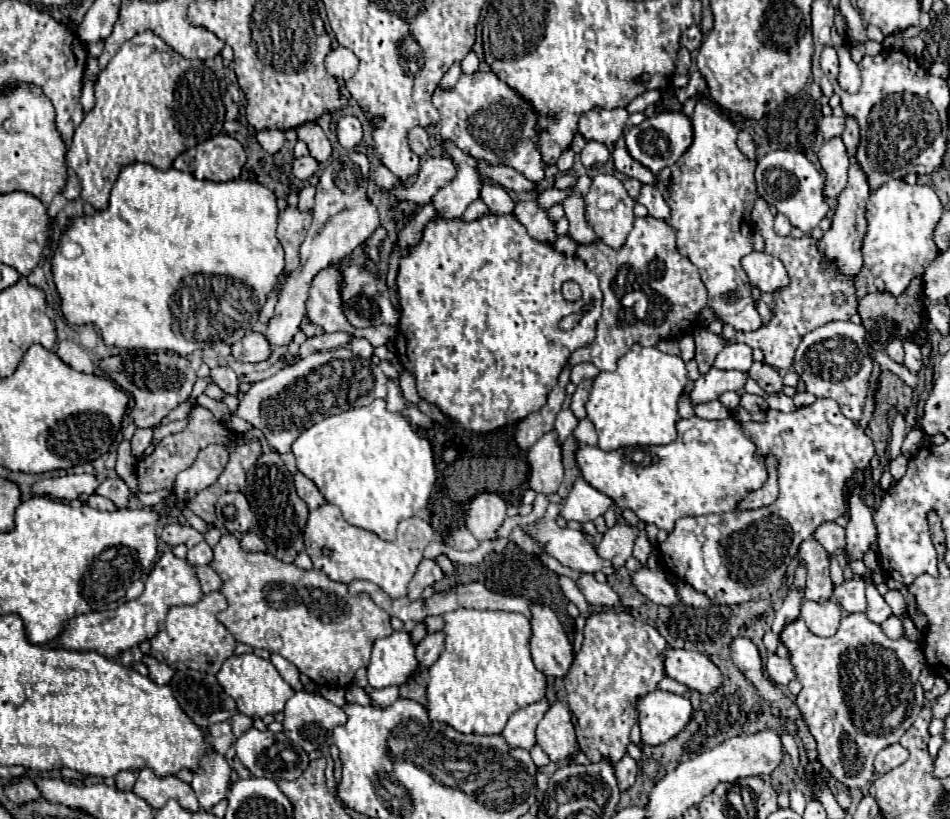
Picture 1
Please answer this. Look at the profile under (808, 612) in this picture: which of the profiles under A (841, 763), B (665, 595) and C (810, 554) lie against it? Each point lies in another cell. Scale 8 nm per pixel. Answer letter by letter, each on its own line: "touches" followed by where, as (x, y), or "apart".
A: touches (820, 635)
B: apart
C: touches (817, 601)

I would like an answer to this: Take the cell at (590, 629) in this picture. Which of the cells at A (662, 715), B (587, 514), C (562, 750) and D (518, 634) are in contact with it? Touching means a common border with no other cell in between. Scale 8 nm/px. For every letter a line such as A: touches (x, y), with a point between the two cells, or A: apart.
A: touches (637, 700)
B: apart
C: touches (574, 727)
D: apart

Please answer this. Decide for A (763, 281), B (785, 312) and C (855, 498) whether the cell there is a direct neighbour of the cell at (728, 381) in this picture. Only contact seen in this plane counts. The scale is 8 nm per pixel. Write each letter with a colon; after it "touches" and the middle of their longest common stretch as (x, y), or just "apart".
A: apart
B: apart
C: apart

